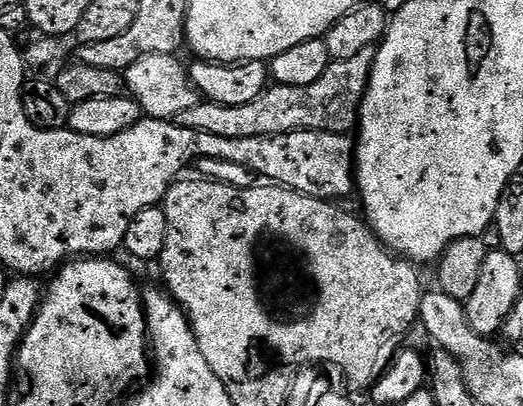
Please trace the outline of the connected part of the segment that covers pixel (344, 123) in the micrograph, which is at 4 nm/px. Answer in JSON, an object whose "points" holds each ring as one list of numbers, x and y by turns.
{"points":[[377,48,359,50,355,58,343,58,329,63,323,78,311,82,311,86,287,86,274,83,265,89,255,102,247,106,223,106,212,102,199,102,191,110,183,110,179,122,184,128,207,134,219,134,219,138,255,138,274,136,288,132,339,132,349,134,358,127,361,103,369,85,369,75]]}

